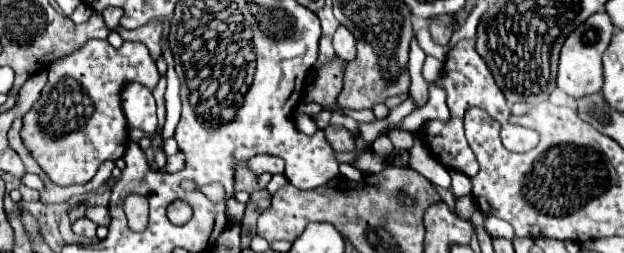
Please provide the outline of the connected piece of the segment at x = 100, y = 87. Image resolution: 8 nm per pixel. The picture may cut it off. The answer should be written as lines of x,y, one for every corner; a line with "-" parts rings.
90,39
78,51
54,61
48,73
50,73
50,79
40,99
22,119
24,127
20,135
24,139
24,145
30,149
32,157
38,161
38,165
48,173
48,177
56,185
76,185
76,183
82,185
82,183
88,183
96,175
98,167
104,161
108,159
116,161
124,155
124,137
128,145
128,123
120,105
122,85
140,83
152,91
160,75
144,43
126,41
120,49
114,49
108,41
100,41
100,39

